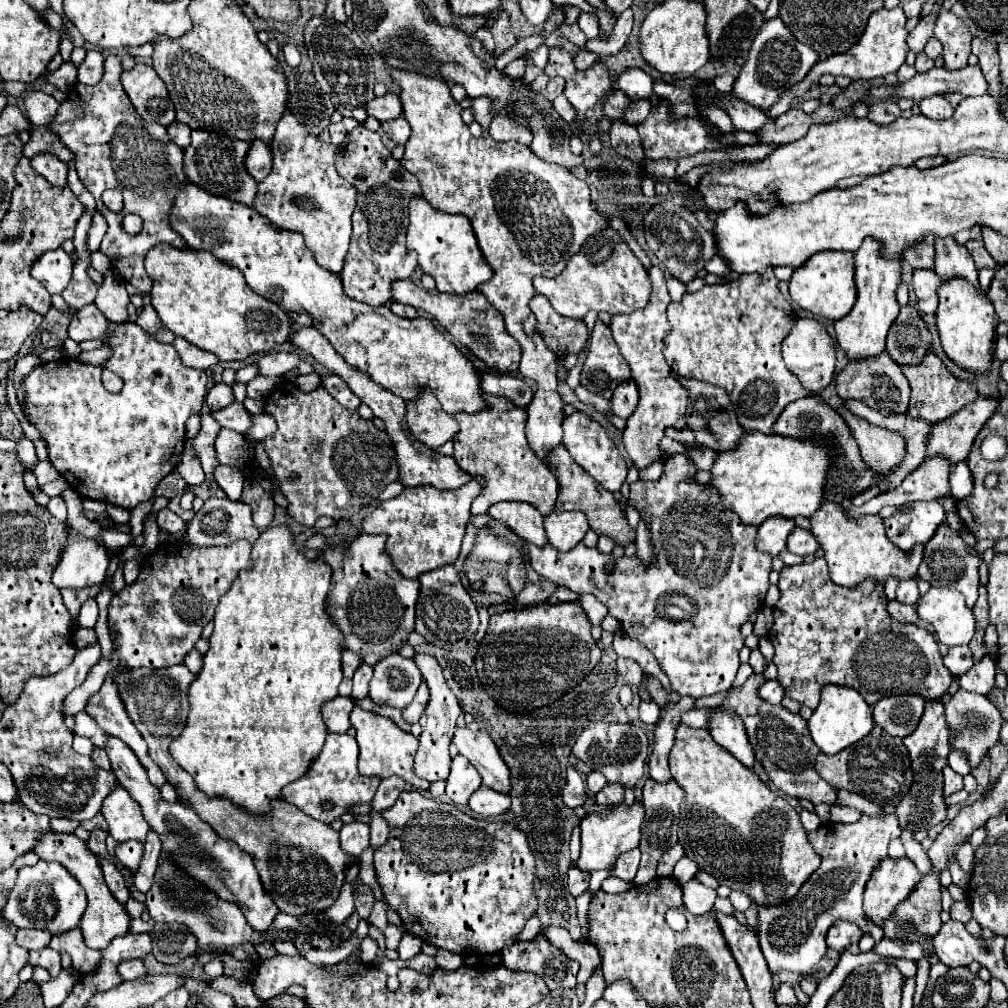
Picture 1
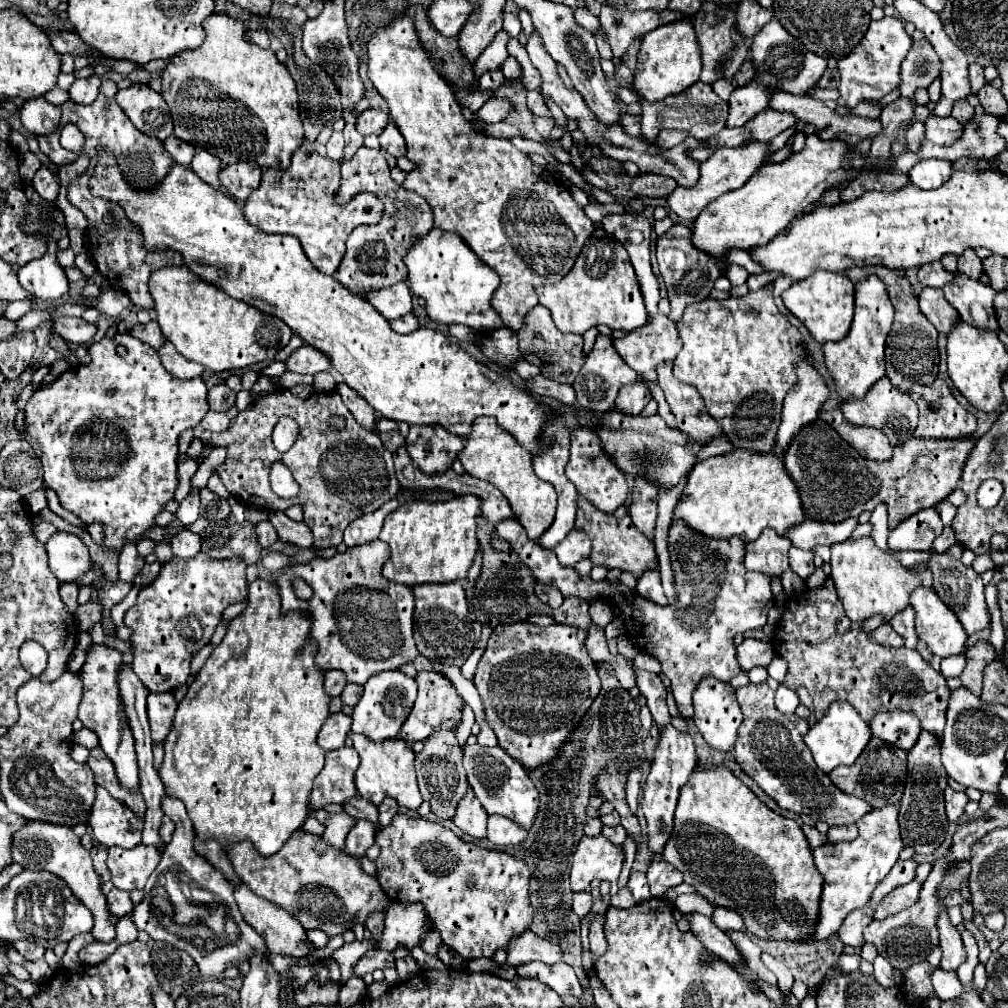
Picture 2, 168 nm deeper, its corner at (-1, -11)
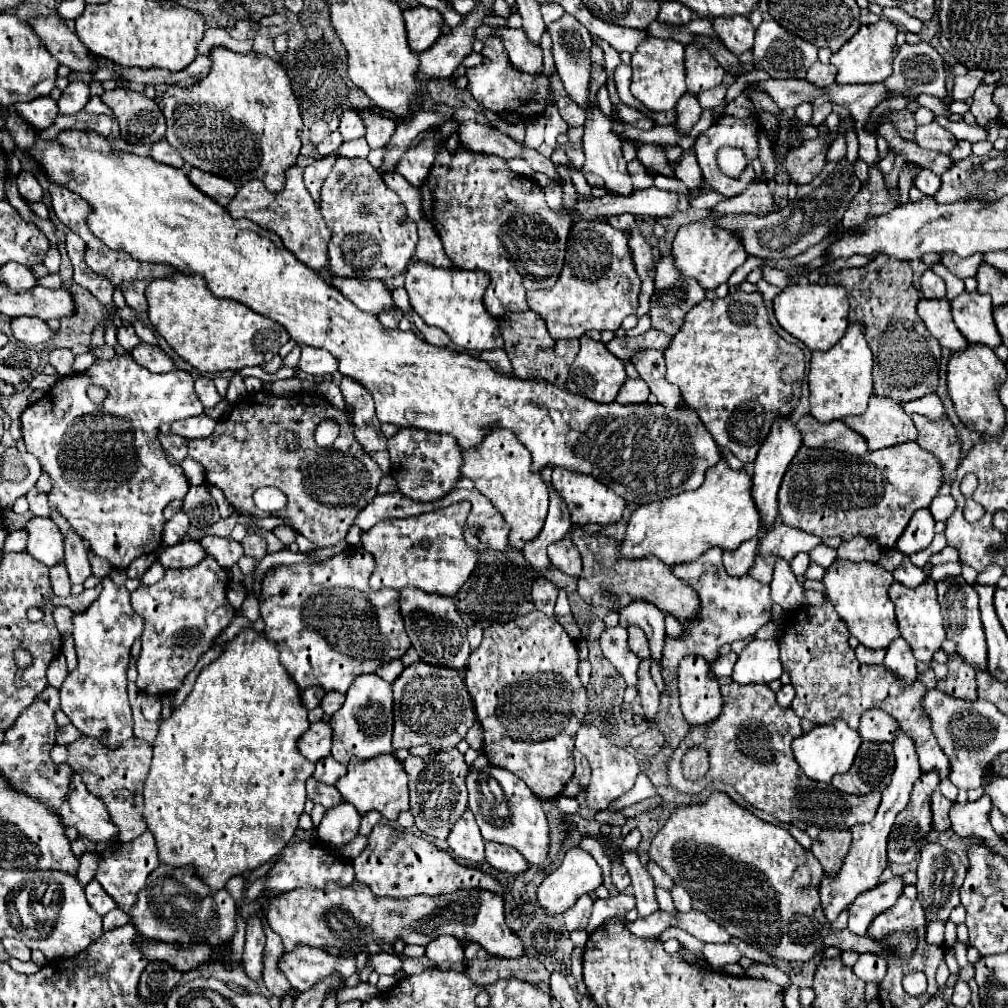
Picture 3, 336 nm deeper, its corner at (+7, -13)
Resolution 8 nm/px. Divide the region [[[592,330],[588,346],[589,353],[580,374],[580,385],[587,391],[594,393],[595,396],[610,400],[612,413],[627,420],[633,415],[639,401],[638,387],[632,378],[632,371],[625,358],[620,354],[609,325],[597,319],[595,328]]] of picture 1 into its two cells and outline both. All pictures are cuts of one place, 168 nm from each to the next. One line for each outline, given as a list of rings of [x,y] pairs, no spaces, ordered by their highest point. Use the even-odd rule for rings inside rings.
[[[597,319],[592,330],[580,385],[595,396],[610,400],[617,385],[632,378],[632,371],[620,354],[609,325]]]
[[[633,378],[621,381],[617,385],[613,396],[610,398],[610,407],[612,413],[621,417],[621,419],[629,419],[634,413],[639,401],[638,387]]]

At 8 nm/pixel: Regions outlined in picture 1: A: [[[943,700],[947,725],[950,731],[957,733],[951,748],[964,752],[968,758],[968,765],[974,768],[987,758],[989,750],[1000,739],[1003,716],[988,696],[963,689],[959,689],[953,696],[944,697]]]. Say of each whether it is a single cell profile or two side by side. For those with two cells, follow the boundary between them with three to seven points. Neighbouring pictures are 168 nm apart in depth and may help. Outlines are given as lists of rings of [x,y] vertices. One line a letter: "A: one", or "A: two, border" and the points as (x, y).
A: one

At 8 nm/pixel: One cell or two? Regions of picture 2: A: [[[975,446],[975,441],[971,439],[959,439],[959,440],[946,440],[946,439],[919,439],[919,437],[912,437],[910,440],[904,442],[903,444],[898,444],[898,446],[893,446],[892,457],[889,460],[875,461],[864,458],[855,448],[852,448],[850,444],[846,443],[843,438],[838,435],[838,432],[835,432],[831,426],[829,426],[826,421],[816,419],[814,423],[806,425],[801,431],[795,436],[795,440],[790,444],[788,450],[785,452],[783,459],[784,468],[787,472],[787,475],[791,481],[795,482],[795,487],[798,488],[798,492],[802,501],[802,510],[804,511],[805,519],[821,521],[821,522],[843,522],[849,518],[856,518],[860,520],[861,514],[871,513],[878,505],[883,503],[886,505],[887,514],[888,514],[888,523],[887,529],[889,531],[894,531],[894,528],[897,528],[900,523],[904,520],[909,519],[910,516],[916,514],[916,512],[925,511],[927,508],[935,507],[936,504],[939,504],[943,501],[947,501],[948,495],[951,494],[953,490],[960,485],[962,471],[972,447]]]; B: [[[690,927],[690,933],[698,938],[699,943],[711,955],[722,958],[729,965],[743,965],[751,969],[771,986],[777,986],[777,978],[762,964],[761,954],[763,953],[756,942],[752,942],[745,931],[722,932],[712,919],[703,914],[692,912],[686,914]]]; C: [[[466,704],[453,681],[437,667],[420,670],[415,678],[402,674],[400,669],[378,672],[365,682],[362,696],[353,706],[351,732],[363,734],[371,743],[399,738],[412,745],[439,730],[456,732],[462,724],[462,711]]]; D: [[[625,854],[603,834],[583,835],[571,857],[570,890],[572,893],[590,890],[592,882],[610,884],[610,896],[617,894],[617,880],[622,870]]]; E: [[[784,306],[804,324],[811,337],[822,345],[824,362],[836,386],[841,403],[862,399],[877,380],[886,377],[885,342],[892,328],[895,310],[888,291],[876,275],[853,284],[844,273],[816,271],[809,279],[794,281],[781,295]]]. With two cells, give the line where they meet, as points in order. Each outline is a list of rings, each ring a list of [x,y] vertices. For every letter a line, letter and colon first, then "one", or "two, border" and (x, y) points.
A: one
B: two, border (729, 933), (729, 939), (737, 949), (744, 965)
C: two, border (413, 678), (416, 684), (415, 699), (399, 729), (399, 737)
D: one
E: two, border (855, 284), (854, 311), (849, 329), (842, 339), (826, 341), (822, 345)

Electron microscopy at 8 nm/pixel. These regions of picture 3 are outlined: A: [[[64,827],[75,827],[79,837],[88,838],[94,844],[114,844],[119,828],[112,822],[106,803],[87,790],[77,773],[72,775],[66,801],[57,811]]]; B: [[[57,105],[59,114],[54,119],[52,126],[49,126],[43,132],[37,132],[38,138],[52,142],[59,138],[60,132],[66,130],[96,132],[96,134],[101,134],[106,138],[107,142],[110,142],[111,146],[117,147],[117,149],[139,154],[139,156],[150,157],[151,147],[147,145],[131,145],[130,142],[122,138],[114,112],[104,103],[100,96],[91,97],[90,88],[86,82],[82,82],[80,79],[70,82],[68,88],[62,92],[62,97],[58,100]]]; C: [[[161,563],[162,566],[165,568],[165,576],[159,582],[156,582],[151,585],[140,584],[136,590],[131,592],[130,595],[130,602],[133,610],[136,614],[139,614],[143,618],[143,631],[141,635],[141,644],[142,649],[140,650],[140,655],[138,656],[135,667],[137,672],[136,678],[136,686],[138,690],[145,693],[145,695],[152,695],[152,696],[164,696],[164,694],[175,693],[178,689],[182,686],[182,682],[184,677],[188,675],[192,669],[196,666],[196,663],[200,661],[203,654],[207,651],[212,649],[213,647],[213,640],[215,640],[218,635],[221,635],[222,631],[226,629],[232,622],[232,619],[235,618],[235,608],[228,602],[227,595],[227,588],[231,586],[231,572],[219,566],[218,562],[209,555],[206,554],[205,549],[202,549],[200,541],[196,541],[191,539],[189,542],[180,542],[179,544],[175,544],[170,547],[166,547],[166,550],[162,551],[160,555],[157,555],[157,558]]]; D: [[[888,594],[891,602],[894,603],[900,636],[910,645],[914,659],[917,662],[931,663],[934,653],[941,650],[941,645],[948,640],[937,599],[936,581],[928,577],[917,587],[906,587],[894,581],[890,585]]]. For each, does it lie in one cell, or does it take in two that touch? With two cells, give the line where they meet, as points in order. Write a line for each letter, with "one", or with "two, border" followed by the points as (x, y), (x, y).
A: one
B: two, border (90, 96), (77, 112), (71, 114), (59, 113)
C: two, border (207, 556), (196, 565), (168, 567), (165, 569)
D: one

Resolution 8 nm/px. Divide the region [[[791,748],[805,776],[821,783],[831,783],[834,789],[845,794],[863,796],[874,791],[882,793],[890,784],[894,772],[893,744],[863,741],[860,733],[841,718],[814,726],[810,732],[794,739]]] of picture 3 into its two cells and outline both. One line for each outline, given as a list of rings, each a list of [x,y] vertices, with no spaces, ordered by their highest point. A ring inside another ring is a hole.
[[[837,718],[828,724],[814,726],[806,734],[803,733],[802,736],[793,740],[791,748],[805,776],[821,783],[831,783],[836,773],[845,774],[852,767],[862,741],[863,738],[857,730],[853,730],[841,718]]]
[[[862,741],[858,753],[854,757],[852,767],[845,774],[835,774],[831,780],[832,787],[845,794],[863,796],[877,791],[882,793],[890,784],[895,767],[893,744]]]

